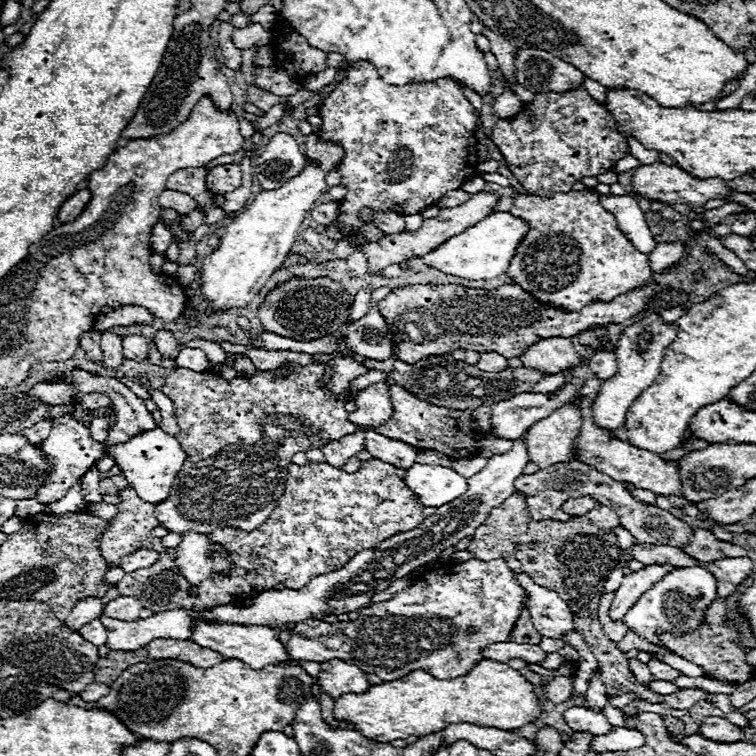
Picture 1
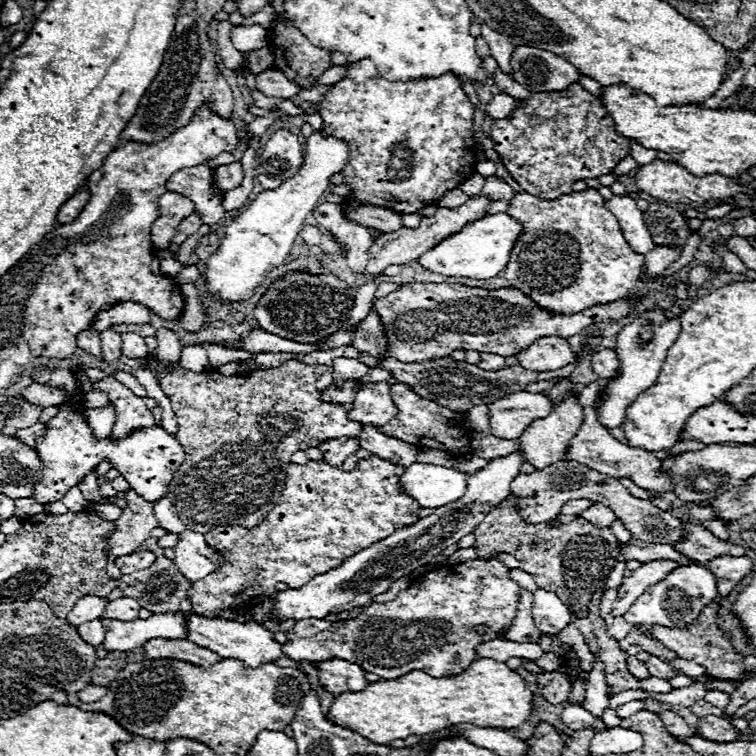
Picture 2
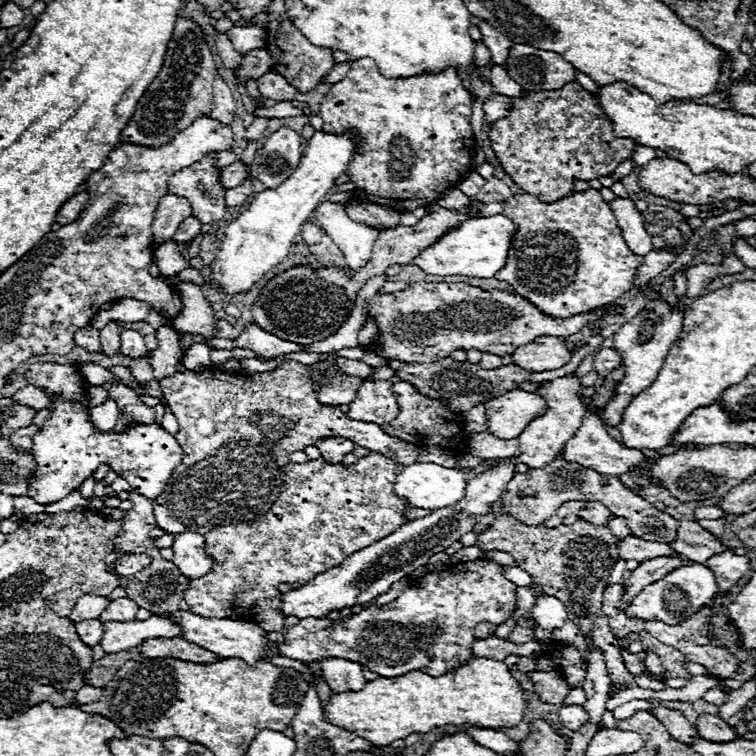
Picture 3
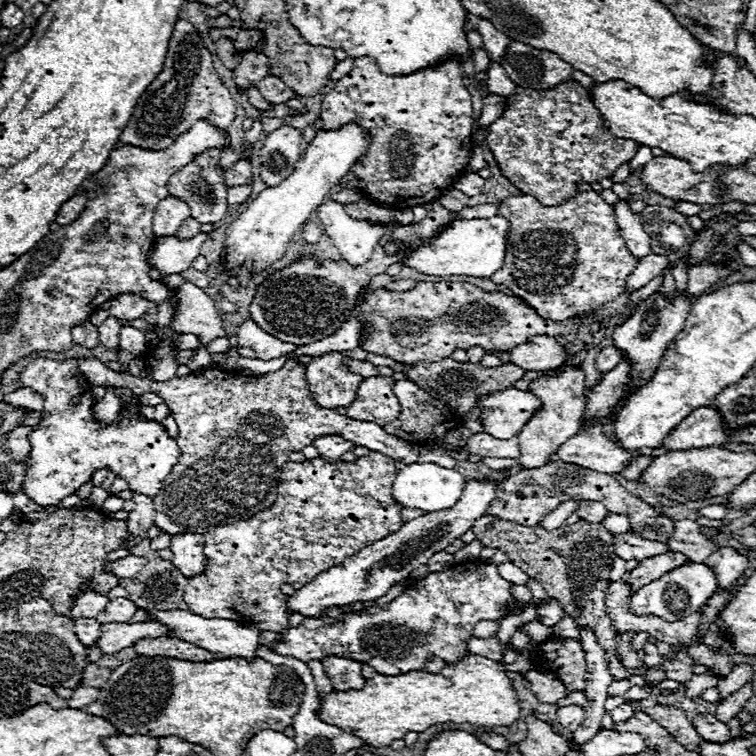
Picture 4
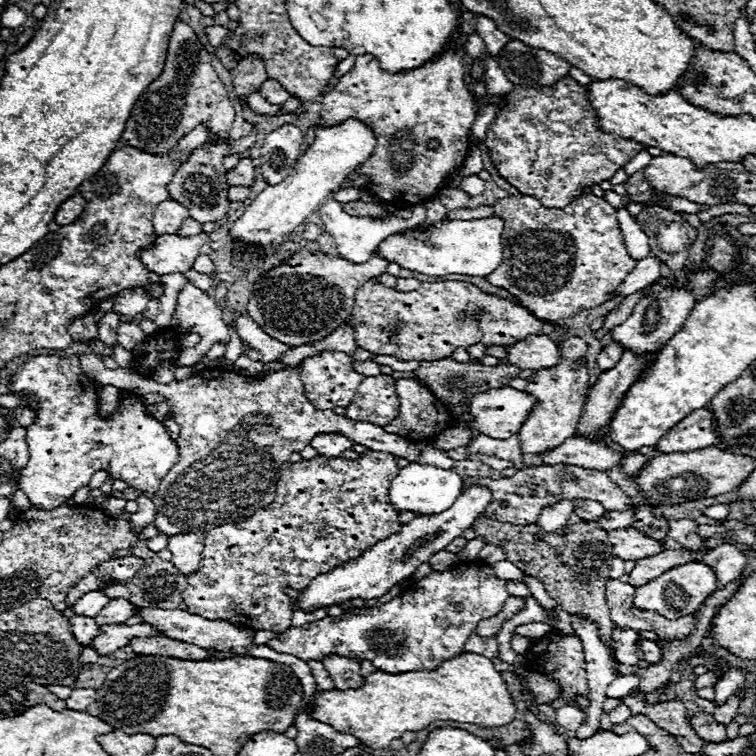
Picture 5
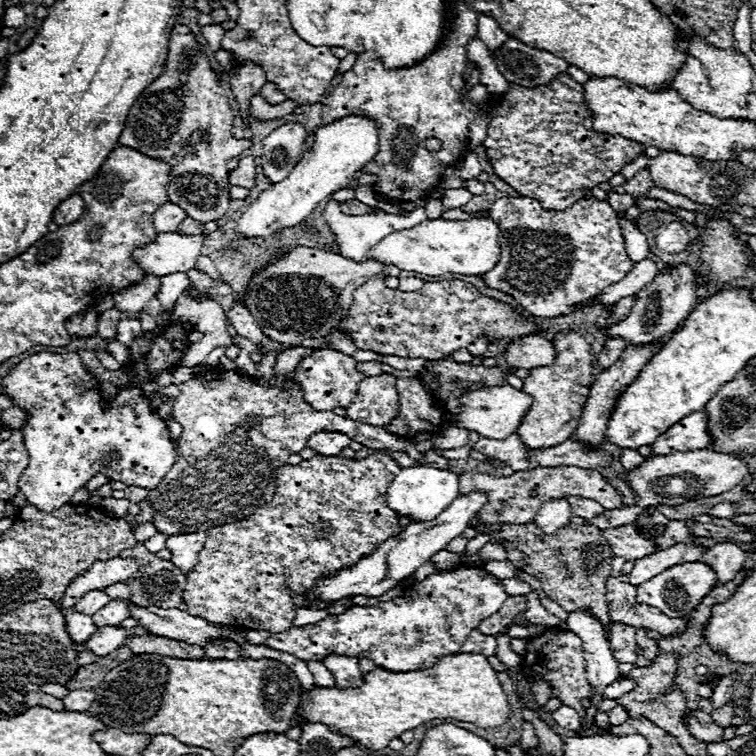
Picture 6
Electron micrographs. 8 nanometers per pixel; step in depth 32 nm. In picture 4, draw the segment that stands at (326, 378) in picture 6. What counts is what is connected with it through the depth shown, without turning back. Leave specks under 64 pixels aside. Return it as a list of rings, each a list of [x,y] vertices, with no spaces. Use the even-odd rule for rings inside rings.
[[[326,352],[322,356],[312,358],[306,366],[306,384],[310,384],[310,394],[320,408],[338,408],[348,406],[354,400],[354,394],[362,382],[362,376],[348,372],[348,360],[342,352]]]

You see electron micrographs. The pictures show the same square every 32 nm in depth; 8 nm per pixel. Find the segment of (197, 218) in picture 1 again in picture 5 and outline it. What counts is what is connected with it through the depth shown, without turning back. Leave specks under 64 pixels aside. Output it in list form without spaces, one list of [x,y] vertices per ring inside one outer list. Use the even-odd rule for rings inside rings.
[[[186,218],[178,230],[178,236],[196,236],[202,232],[202,224],[198,224],[196,220],[192,218]]]

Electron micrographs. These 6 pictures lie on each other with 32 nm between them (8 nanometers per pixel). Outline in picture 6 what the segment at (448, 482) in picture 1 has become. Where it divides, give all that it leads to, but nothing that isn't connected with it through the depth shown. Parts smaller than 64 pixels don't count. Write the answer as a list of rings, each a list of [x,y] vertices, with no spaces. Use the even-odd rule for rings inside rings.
[[[432,466],[402,468],[400,474],[390,482],[390,488],[386,490],[386,504],[390,504],[394,512],[410,518],[412,522],[432,520],[456,498],[458,498],[458,474],[450,470],[438,470]]]

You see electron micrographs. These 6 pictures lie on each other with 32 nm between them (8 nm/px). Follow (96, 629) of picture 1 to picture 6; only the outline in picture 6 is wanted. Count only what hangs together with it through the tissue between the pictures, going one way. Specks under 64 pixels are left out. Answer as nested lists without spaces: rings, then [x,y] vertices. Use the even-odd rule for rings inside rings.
[[[68,610],[64,614],[64,620],[66,620],[66,630],[70,632],[70,638],[74,642],[86,642],[86,638],[90,638],[96,632],[96,626],[88,614]]]

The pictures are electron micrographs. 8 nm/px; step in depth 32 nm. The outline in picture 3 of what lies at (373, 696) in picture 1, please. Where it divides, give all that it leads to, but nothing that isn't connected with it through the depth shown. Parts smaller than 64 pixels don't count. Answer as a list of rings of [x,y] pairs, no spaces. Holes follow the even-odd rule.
[[[472,656],[466,664],[442,676],[412,670],[396,678],[378,676],[358,692],[332,694],[324,706],[324,720],[366,738],[374,746],[388,746],[394,740],[404,740],[412,732],[424,734],[444,724],[472,724],[478,728],[516,726],[522,722],[524,710],[526,696],[506,664]]]

